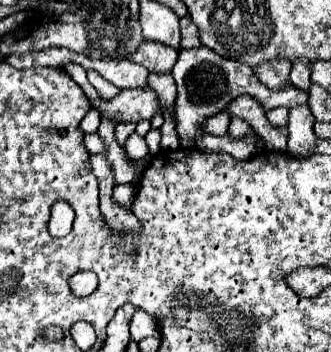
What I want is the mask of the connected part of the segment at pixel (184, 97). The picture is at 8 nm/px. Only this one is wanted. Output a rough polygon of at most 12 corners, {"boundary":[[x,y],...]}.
{"boundary":[[206,46],[180,50],[178,132],[192,148],[200,126],[232,98],[266,110],[308,102],[286,82],[266,88],[248,64]]}

